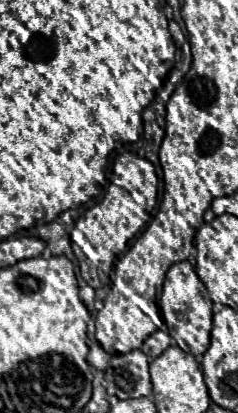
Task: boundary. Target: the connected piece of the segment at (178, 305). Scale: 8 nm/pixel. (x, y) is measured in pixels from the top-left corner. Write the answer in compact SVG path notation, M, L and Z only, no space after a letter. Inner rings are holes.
M188 261L176 263L168 269L164 291L160 297L160 311L168 327L174 327L176 333L186 341L190 347L190 353L196 357L204 355L210 345L210 329L212 329L212 301L204 287L204 283L198 279L196 271Z

